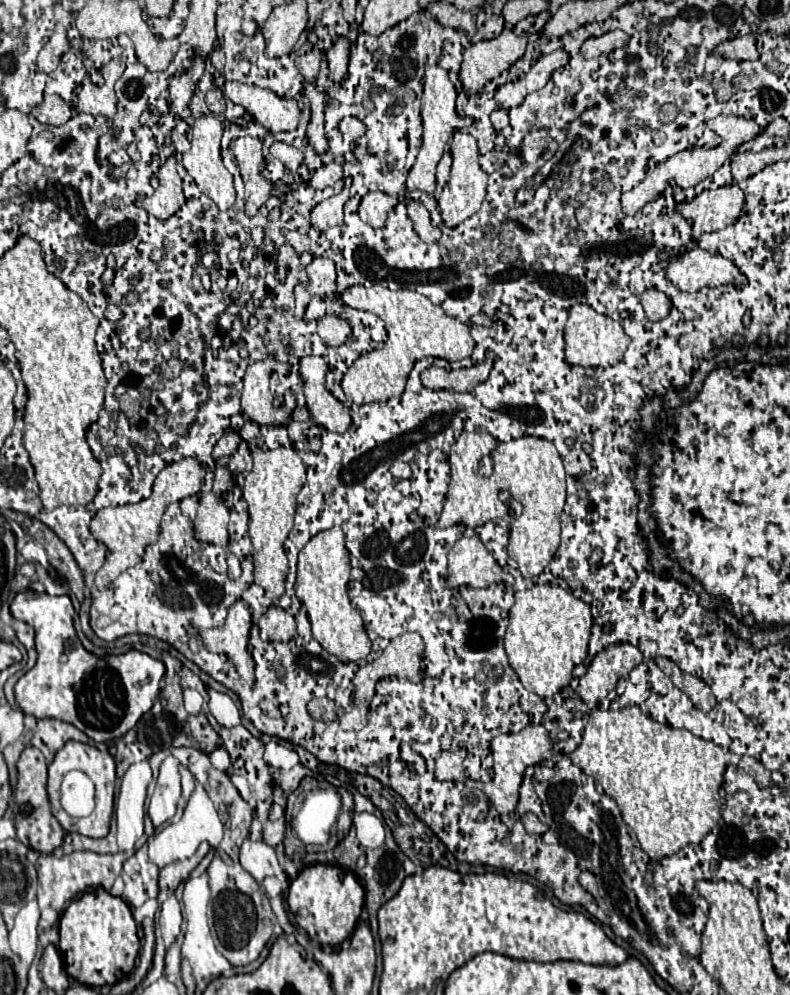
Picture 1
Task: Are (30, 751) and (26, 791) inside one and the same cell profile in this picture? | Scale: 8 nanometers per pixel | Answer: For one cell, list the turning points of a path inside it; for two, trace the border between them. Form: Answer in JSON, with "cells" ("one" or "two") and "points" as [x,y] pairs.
{"cells":"one","points":[[35,772]]}

